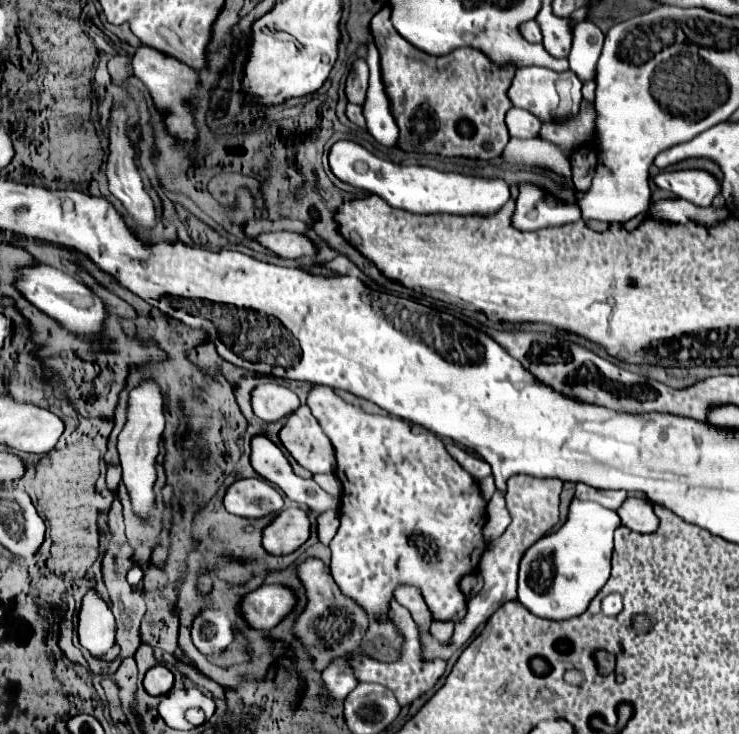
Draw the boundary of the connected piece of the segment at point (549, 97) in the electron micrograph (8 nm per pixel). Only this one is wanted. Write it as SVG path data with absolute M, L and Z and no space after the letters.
M529 66L529 68L519 68L515 72L513 84L509 88L509 96L513 106L529 110L531 114L539 116L541 120L551 120L557 118L557 108L561 104L561 96L557 92L557 82L569 82L571 84L571 112L569 116L575 116L579 110L579 100L581 100L581 82L577 76L567 70L567 72L553 72L549 68L539 68L539 66Z

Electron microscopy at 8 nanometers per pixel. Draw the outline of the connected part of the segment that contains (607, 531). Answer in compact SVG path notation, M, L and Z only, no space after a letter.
M573 498L561 528L529 546L519 564L519 602L541 618L567 620L587 610L609 578L613 532L621 526L617 512L591 500Z

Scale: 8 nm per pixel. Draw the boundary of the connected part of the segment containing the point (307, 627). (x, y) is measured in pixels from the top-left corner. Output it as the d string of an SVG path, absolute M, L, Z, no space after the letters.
M307 558L301 566L299 566L299 578L301 582L305 584L305 590L307 590L307 606L305 610L301 612L301 616L297 618L293 630L295 630L295 636L303 642L303 646L309 650L309 654L313 656L315 660L315 668L317 670L323 670L327 668L327 664L337 658L337 656L343 656L343 654L353 654L357 652L359 648L359 642L365 640L365 630L367 630L367 624L369 624L369 618L367 614L357 606L357 604L351 604L351 600L347 600L339 590L337 586L333 584L333 578L331 578L331 572L329 568L317 560L317 558Z

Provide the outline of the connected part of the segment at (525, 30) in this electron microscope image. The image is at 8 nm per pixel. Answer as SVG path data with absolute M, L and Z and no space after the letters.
M530 20L520 26L521 34L531 43L541 43L542 34L540 28L535 20Z

